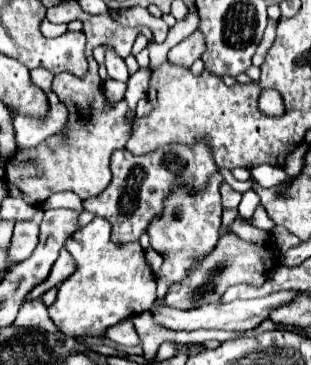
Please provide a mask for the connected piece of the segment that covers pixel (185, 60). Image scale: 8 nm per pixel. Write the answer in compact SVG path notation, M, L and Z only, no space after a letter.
M200 32L190 34L186 40L182 40L180 44L176 44L170 52L168 52L168 62L174 66L182 66L182 68L190 68L194 60L200 58L200 54L204 52L204 40Z

